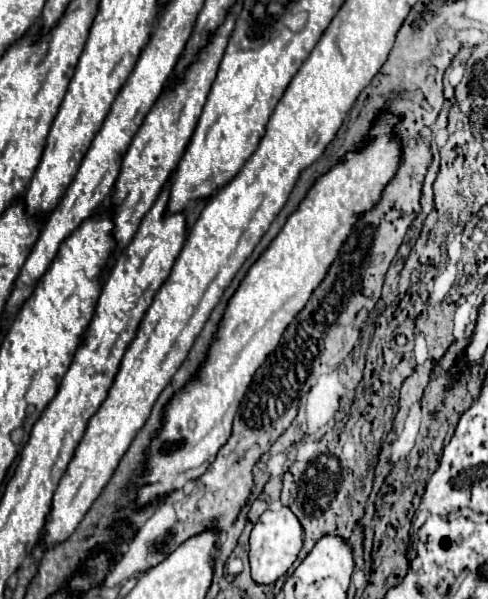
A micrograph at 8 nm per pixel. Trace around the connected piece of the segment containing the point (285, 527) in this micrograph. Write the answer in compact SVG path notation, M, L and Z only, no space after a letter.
M278 507L278 509L264 511L250 535L248 557L250 557L250 567L252 567L252 579L256 583L276 583L276 579L286 575L286 571L294 565L304 545L302 535L304 535L304 529L298 517L290 511L290 507Z

